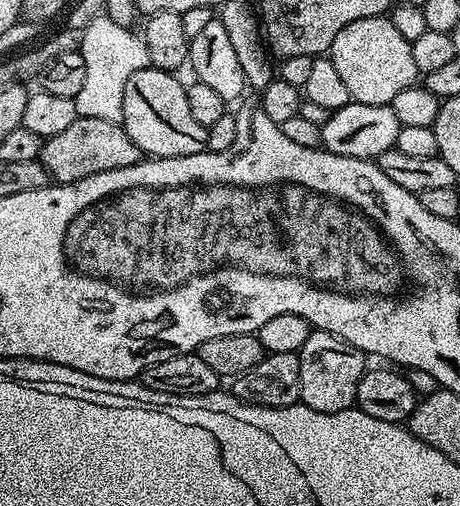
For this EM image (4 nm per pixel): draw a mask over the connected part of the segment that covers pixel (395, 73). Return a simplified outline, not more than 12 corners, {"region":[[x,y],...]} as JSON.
{"region":[[389,17],[336,32],[353,101],[388,106],[419,77]]}

